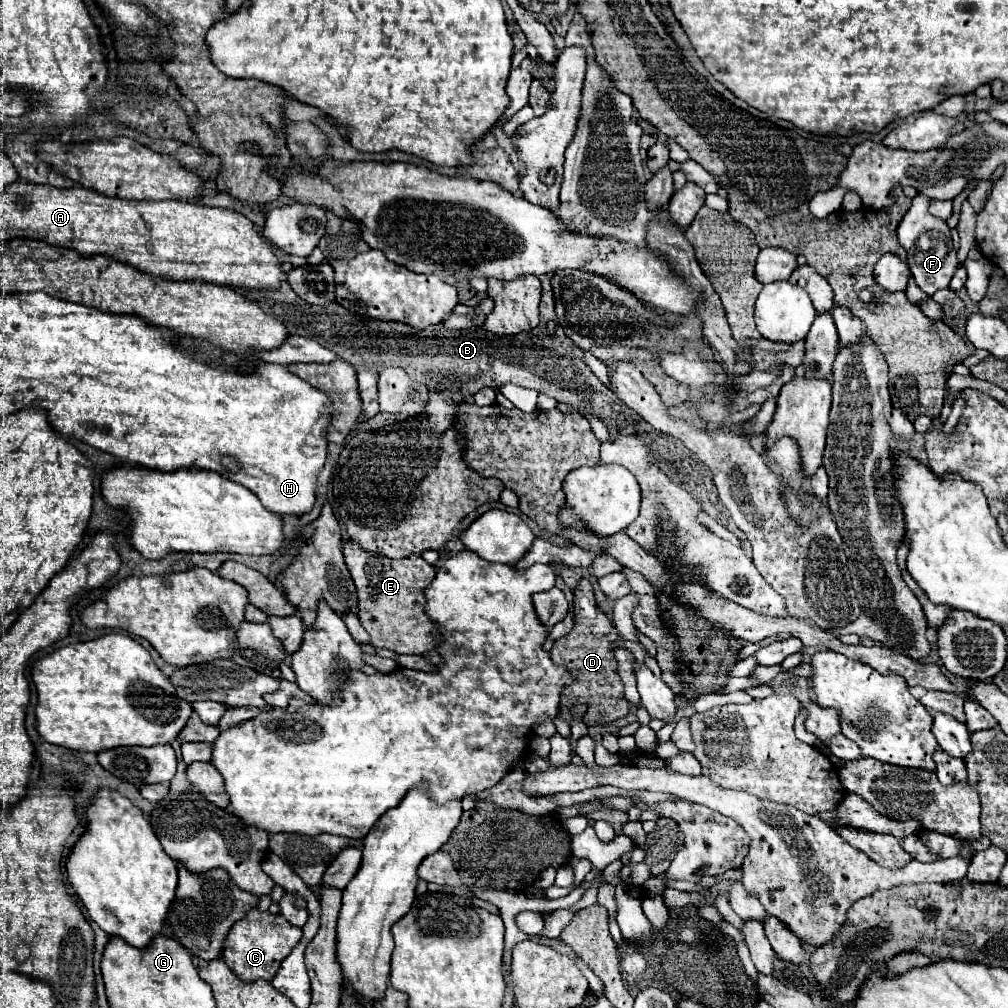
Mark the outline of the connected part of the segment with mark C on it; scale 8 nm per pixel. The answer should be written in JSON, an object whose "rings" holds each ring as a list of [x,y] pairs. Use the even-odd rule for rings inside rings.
{"rings":[[[254,908],[232,926],[224,942],[222,958],[242,982],[254,982],[258,978],[272,980],[282,960],[292,952],[292,948],[300,942],[300,938],[302,938],[302,930],[296,926],[290,926],[290,922],[282,918],[282,914],[260,912]]]}

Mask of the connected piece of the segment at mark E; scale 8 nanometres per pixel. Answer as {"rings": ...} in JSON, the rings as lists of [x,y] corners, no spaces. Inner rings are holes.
{"rings":[[[350,540],[344,544],[344,558],[358,590],[358,618],[370,634],[370,644],[396,654],[426,654],[434,650],[438,634],[434,622],[424,612],[424,588],[434,580],[436,568],[422,556],[390,560],[366,550],[362,552]]]}

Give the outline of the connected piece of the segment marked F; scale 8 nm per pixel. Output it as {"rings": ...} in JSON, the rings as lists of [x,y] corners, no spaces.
{"rings":[[[918,194],[912,200],[910,210],[904,214],[902,222],[898,224],[898,240],[908,252],[906,262],[912,270],[912,276],[914,276],[916,284],[926,294],[934,294],[942,288],[948,288],[948,282],[954,276],[954,270],[958,268],[958,260],[956,260],[956,250],[952,246],[948,224],[944,220],[932,216],[928,212],[928,204],[930,204],[930,198],[924,196],[924,194]]]}

